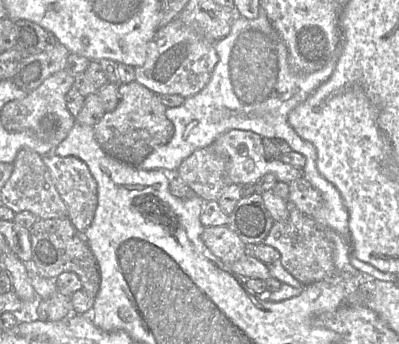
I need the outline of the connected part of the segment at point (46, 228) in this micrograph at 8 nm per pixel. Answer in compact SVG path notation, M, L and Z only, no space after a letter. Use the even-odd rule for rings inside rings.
M38 219L29 232L32 259L25 264L44 278L56 279L64 272L74 272L78 275L83 290L95 299L100 289L100 268L88 243L80 239L70 219Z

